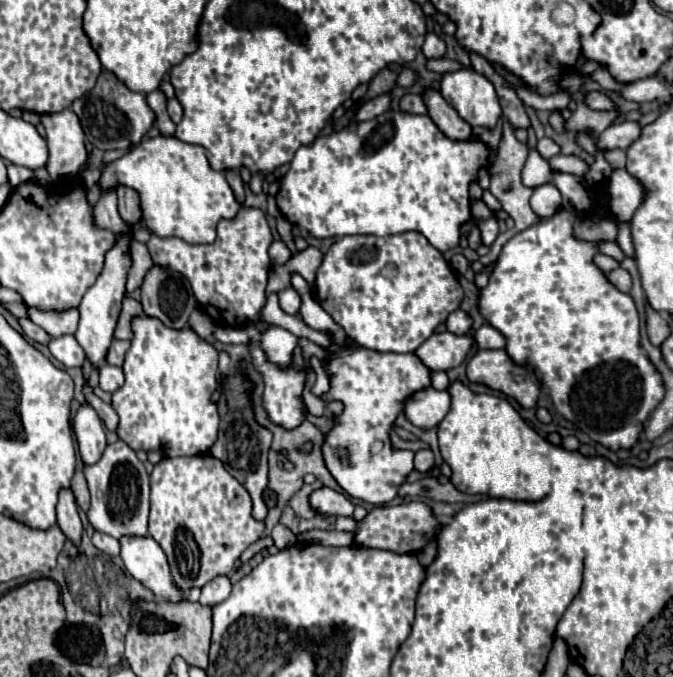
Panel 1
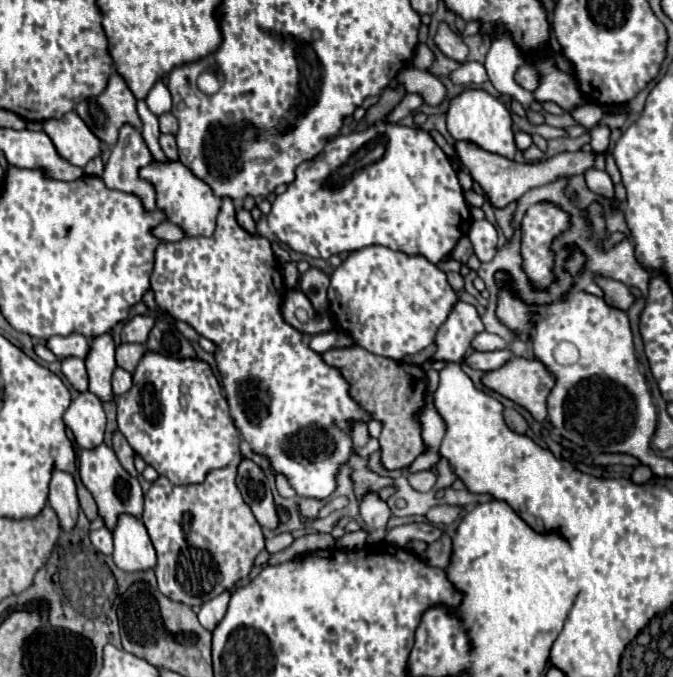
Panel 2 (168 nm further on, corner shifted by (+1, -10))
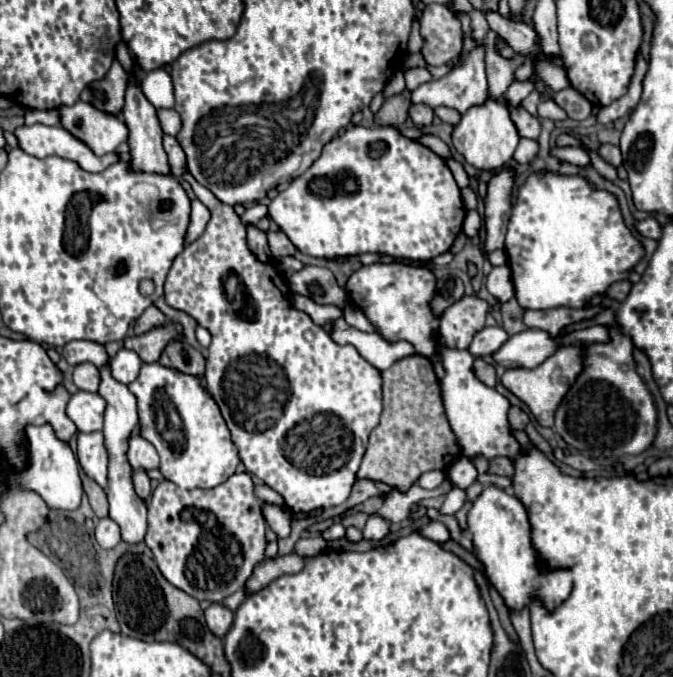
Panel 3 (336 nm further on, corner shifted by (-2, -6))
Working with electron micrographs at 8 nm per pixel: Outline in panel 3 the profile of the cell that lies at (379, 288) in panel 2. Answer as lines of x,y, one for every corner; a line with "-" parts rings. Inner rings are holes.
371,264
353,272
347,282
349,302
363,308
371,322
379,328
379,334
391,342
407,340
415,346
417,354
431,358
435,346
431,346
431,332
437,332
439,318
431,312
427,300
435,292
435,276
427,268
413,268
403,264

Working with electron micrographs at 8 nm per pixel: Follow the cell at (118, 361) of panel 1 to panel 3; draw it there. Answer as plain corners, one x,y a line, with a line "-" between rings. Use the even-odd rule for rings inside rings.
167,322
141,336
125,338
125,348
135,350
143,362
151,364
151,362
159,360
161,352
173,340
183,340
183,326
179,322

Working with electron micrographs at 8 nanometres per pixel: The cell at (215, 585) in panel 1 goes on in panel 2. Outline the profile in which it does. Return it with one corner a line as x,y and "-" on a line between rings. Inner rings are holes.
224,590
224,592
218,594
216,598
208,600
208,602
200,608
200,612
198,612
200,624
202,624
204,628
208,628
208,630
214,630
216,624
218,624
218,622
224,618
224,614
226,614
228,600
230,600
230,590

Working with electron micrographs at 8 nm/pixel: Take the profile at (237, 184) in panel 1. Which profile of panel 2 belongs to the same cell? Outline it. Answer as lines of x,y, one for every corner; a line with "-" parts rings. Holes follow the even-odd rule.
238,208
238,210
236,210
236,220
238,220
238,224
240,224
244,230
248,230
248,232
254,232
254,230
256,230
256,228
254,228
254,220
252,220
252,216
250,216
248,210

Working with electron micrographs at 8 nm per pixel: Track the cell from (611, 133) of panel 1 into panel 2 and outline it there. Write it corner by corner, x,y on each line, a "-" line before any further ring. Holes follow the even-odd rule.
454,142
454,148
456,148
456,154
458,158
462,160
462,164
466,166
466,170
472,174
474,182
478,182
488,200
494,204
494,206
506,206
508,202
512,200
518,200
524,192
528,192
530,188
536,188
536,186
542,186
542,184
548,184
556,178
566,178
566,176
576,176
576,174
584,174
586,170
594,168
594,160
596,160
596,152
562,152
562,154
556,154
554,158
550,160
542,160
542,162
536,162
536,164
518,164
518,162
512,162
504,156
496,156
492,152
484,152
480,146
472,144
472,142

